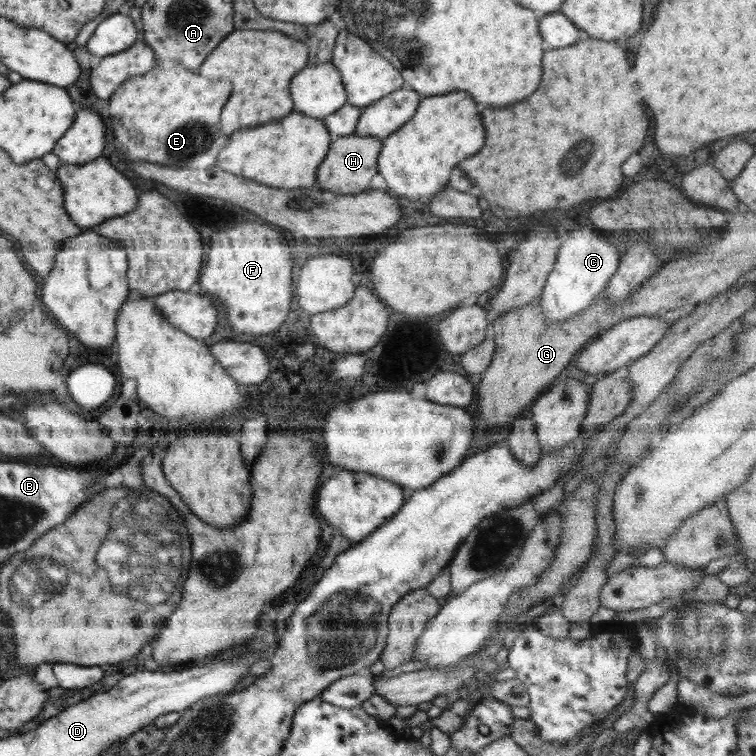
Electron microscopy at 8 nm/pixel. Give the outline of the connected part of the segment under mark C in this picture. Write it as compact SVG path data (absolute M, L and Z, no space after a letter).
M580 228L568 234L564 246L558 252L554 270L550 272L539 300L539 308L544 318L552 324L564 322L576 314L586 311L606 288L608 281L618 270L618 252L594 230Z

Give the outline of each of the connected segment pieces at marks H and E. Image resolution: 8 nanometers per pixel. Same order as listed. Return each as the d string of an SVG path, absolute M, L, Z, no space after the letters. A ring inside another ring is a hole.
M350 134L338 140L332 140L326 158L318 166L316 184L322 190L338 192L338 194L358 194L370 186L370 180L378 174L377 160L382 150L383 139L376 136L356 136Z
M155 66L150 72L142 76L128 78L130 82L124 82L110 98L108 110L112 116L112 134L116 140L128 150L130 160L146 160L146 162L158 162L164 166L174 168L208 168L214 164L218 152L226 146L226 138L218 134L220 128L220 112L226 100L232 94L230 82L210 82L208 78L202 78L196 72L190 72L183 67L176 66L163 68Z

